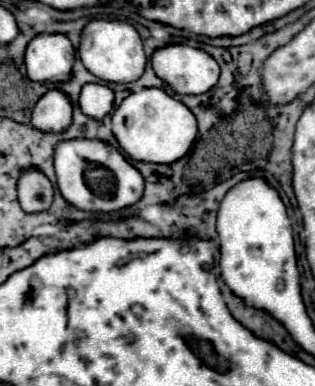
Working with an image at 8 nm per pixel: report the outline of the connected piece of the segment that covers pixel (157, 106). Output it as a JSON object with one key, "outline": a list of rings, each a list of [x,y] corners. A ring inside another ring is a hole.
{"outline":[[[143,87],[133,91],[119,107],[115,107],[111,119],[115,139],[119,141],[121,149],[135,161],[173,163],[185,157],[197,139],[197,119],[191,109],[159,87]]]}

